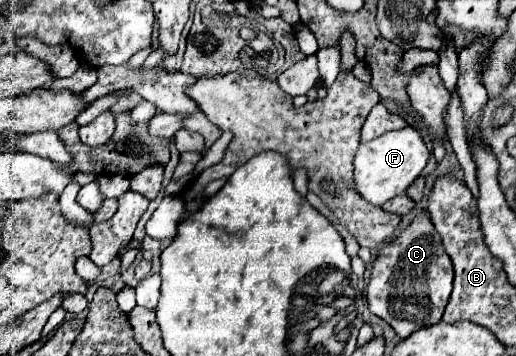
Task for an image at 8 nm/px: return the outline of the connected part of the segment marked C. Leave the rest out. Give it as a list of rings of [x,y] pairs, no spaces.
[[[420,212],[390,244],[378,250],[366,288],[368,310],[386,320],[400,338],[438,324],[452,292],[452,260],[442,248],[440,236],[428,212]]]

